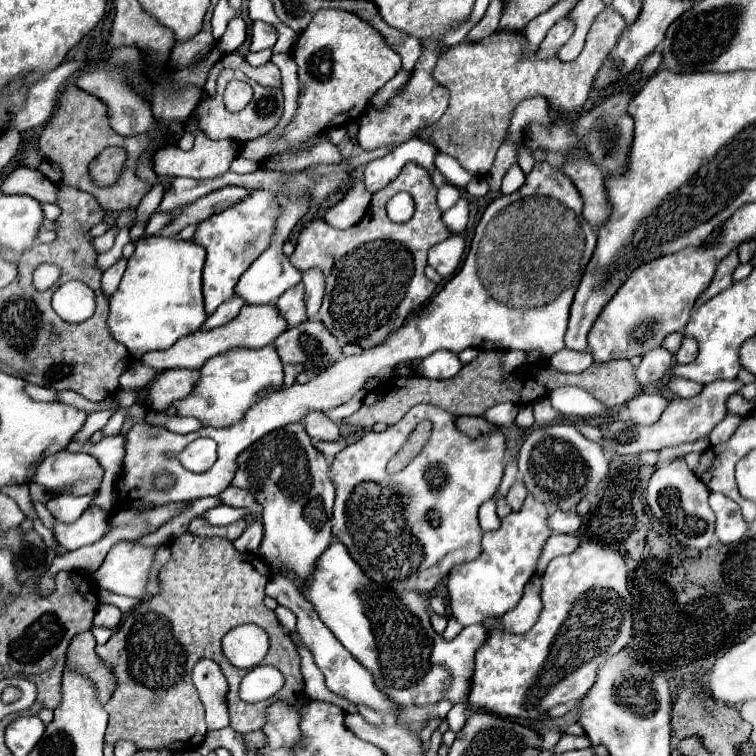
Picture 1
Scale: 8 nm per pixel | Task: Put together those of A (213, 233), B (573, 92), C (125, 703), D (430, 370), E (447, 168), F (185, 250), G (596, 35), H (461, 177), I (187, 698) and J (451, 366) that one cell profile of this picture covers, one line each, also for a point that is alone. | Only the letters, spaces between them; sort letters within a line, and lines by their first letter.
A
B G
C I
D J
E H
F

